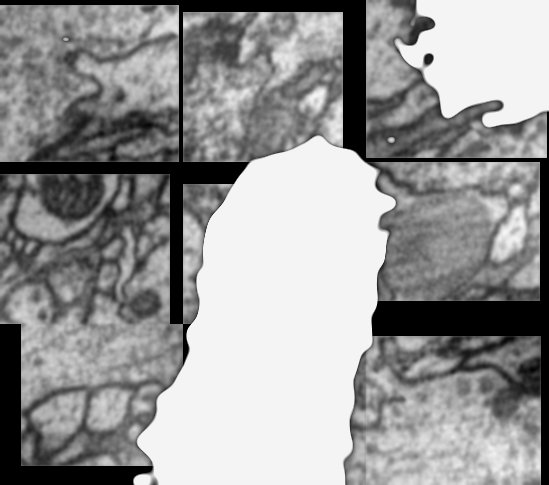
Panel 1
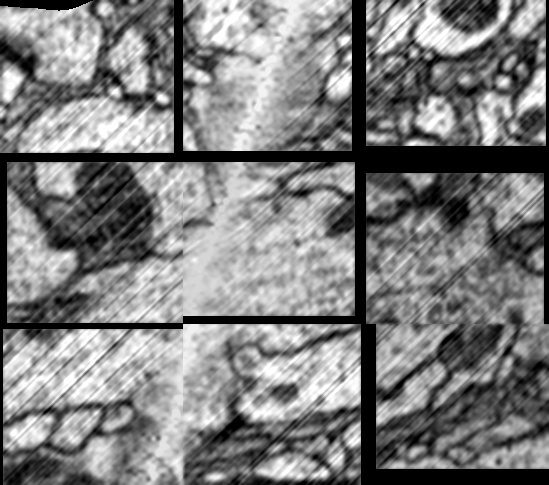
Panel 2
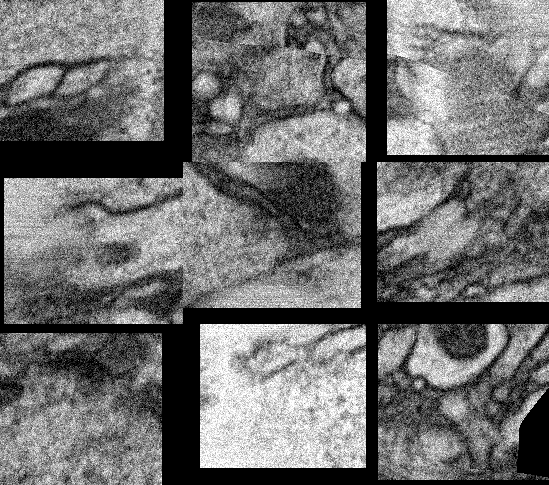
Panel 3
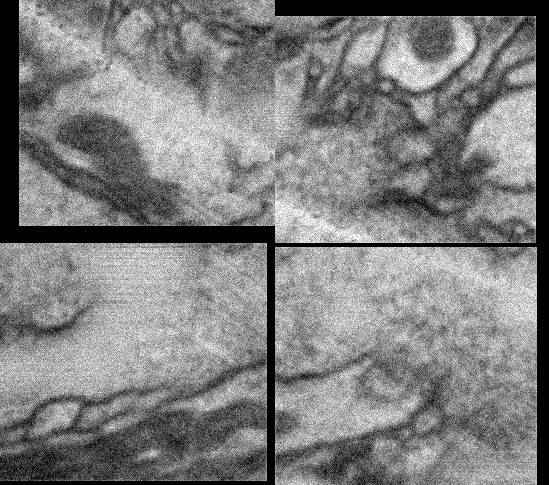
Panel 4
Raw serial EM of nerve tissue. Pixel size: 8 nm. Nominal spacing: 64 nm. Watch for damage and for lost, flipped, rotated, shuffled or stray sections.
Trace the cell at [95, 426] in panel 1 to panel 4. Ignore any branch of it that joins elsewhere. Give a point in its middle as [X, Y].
[97, 413]

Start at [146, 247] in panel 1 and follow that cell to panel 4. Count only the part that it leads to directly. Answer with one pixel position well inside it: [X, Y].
[526, 75]

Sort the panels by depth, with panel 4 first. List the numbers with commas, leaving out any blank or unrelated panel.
4, 3, 2, 1

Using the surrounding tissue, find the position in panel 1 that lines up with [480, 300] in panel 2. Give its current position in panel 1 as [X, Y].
[260, 139]

